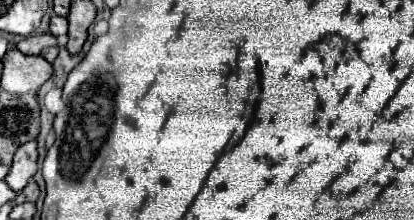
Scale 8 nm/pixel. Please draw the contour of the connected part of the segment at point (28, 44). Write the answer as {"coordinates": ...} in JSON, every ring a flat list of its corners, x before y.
{"coordinates":[[42,34,42,36,24,38,16,44,16,48,22,50,24,54,40,54,48,46,58,46,58,38,52,36,52,34]]}

